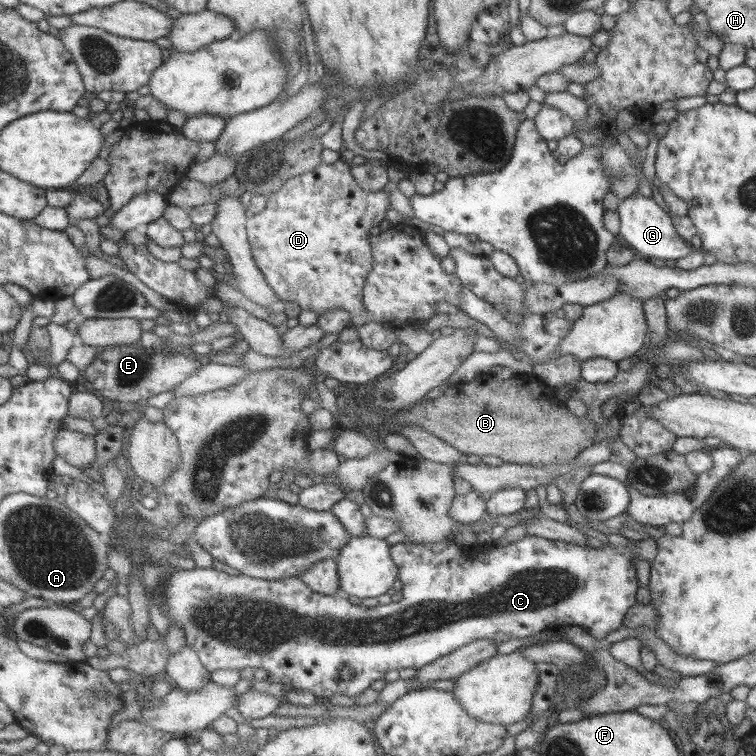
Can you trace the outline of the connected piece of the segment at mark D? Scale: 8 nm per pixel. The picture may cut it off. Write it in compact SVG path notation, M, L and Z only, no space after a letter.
M342 159L333 164L324 162L313 172L289 179L279 192L268 197L263 212L249 217L247 229L255 263L280 300L297 301L303 310L310 310L318 317L341 308L349 312L351 324L362 325L369 321L362 306L364 285L372 270L372 250L367 236L369 228L383 221L385 212L390 208L390 194L382 190L367 192L359 188L350 174L350 167Z

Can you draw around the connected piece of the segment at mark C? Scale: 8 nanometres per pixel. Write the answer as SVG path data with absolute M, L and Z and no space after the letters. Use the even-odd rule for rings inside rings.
M527 535L524 536L523 538L520 538L519 540L516 540L515 542L510 542L509 544L506 544L505 546L495 546L491 547L490 550L487 552L478 552L473 549L457 549L455 545L453 544L452 537L448 538L447 540L444 540L443 542L428 542L427 544L413 544L409 542L403 542L403 543L397 543L397 544L392 544L391 548L389 549L389 554L392 557L392 561L396 563L397 567L397 578L400 580L402 587L400 589L401 596L402 598L397 601L397 602L391 602L388 604L378 604L377 606L374 606L373 608L369 607L364 607L360 605L353 605L347 601L345 598L341 598L339 596L331 596L329 594L321 594L312 588L309 588L309 585L307 582L304 580L301 580L300 576L297 577L287 577L281 580L265 580L265 579L258 579L258 578L253 578L250 576L247 576L246 574L241 574L239 576L233 576L232 574L227 574L226 572L221 572L220 570L217 570L216 568L208 567L208 568L194 568L193 570L183 570L183 569L178 569L176 571L175 569L172 569L169 571L168 577L166 581L164 582L164 591L162 592L162 598L158 600L154 594L152 594L155 598L155 602L162 601L163 606L166 606L164 610L166 610L166 618L168 618L169 622L172 622L172 624L175 624L177 626L180 626L181 628L184 629L184 638L186 639L186 645L192 646L196 651L197 654L199 655L199 658L204 662L205 668L209 670L209 672L217 672L218 670L243 670L243 668L263 668L264 670L267 671L268 678L267 681L269 683L272 682L277 682L277 683L283 683L286 684L287 686L290 686L290 688L293 689L301 689L303 691L309 691L309 693L312 693L313 696L319 697L324 701L327 701L331 696L337 695L345 695L349 697L361 695L363 691L369 688L369 686L372 686L376 680L383 679L383 674L387 672L388 670L398 670L400 668L415 668L417 670L418 668L421 668L422 666L428 665L430 662L433 662L436 658L439 658L440 656L443 656L444 654L449 654L452 650L455 650L456 648L459 648L459 646L463 646L464 644L467 644L468 642L473 642L474 640L492 640L494 644L501 644L501 642L505 642L506 640L509 640L510 638L528 638L531 637L537 633L542 634L542 632L546 630L552 630L553 628L559 628L564 625L577 625L580 627L583 627L592 637L595 637L597 640L600 638L603 638L606 634L609 634L612 630L615 630L619 628L622 625L622 618L625 612L627 612L627 609L629 606L633 606L633 604L636 603L635 601L635 590L637 590L637 579L635 576L635 569L633 568L633 565L631 565L630 558L633 555L636 555L638 559L641 559L638 554L636 554L633 549L630 547L619 547L616 545L598 545L594 544L592 546L579 546L578 544L569 544L568 542L561 542L558 540L553 540L553 539L546 539L546 538L541 538L541 537L536 537L533 535ZM345 665L345 666L350 666L354 670L354 675L349 679L345 680L344 678L340 677L339 671L340 668Z

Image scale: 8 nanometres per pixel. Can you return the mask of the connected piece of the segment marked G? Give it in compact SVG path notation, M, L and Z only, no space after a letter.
M638 193L621 199L617 205L617 215L619 216L619 236L631 246L631 249L641 258L653 258L665 260L678 260L687 254L701 254L705 264L713 264L715 257L711 253L705 253L703 249L694 250L692 246L686 246L680 236L675 233L670 215L663 212L663 208L656 204L651 197L643 197Z

